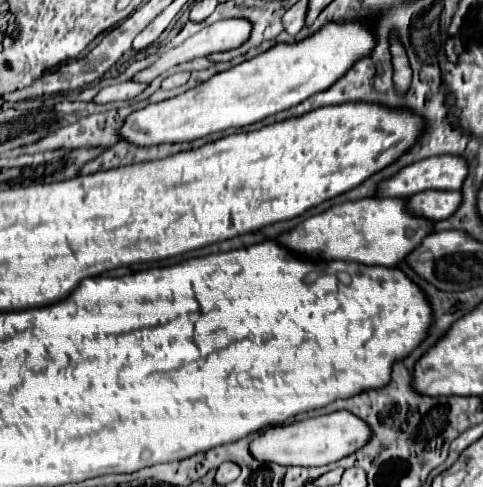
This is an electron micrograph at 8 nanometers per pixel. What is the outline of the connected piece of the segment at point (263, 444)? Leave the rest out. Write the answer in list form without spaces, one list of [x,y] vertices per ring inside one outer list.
[[[341,410],[293,422],[289,426],[271,426],[251,440],[249,452],[253,458],[259,458],[259,462],[275,462],[283,466],[325,466],[359,450],[369,440],[369,436],[371,430],[361,418]]]

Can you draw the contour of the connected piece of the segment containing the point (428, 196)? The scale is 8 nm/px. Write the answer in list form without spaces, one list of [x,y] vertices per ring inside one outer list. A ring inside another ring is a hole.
[[[427,190],[407,198],[405,208],[411,216],[427,218],[427,220],[443,220],[449,218],[461,204],[459,192],[445,192],[445,190]]]

